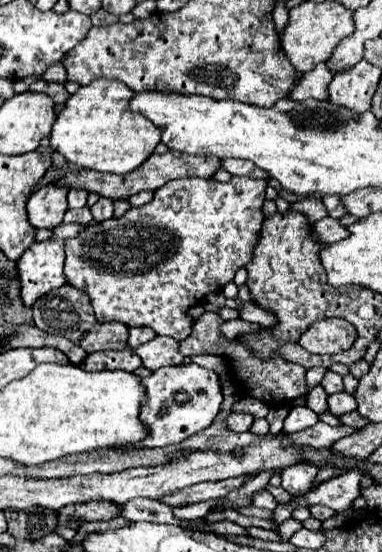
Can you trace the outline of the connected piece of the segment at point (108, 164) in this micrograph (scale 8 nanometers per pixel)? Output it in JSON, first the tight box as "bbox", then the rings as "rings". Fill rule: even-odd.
{"bbox":[50,79,162,173],"rings":[[[96,79],[80,87],[58,113],[50,133],[50,147],[62,153],[74,167],[100,173],[126,173],[140,167],[156,149],[162,129],[144,115],[130,111],[134,91],[116,79]]]}

